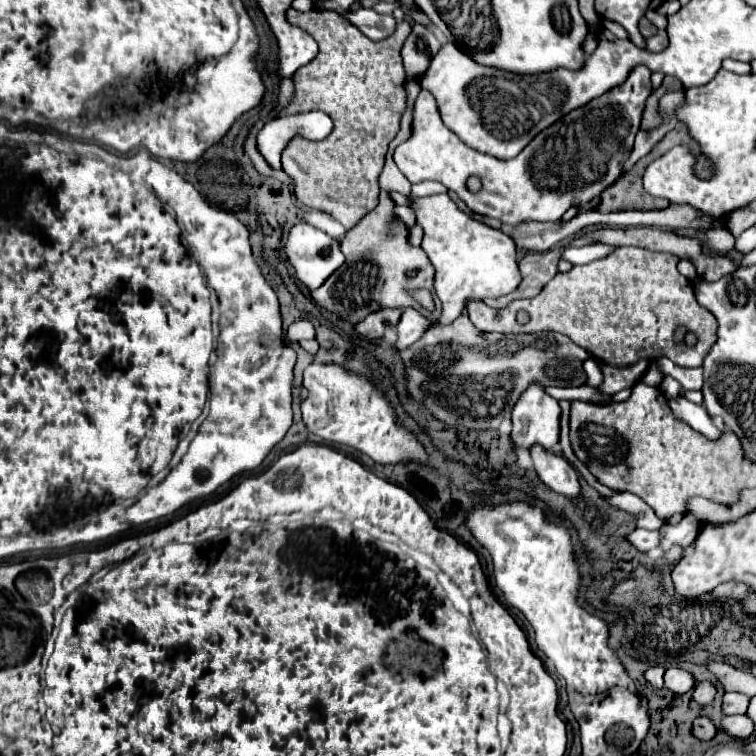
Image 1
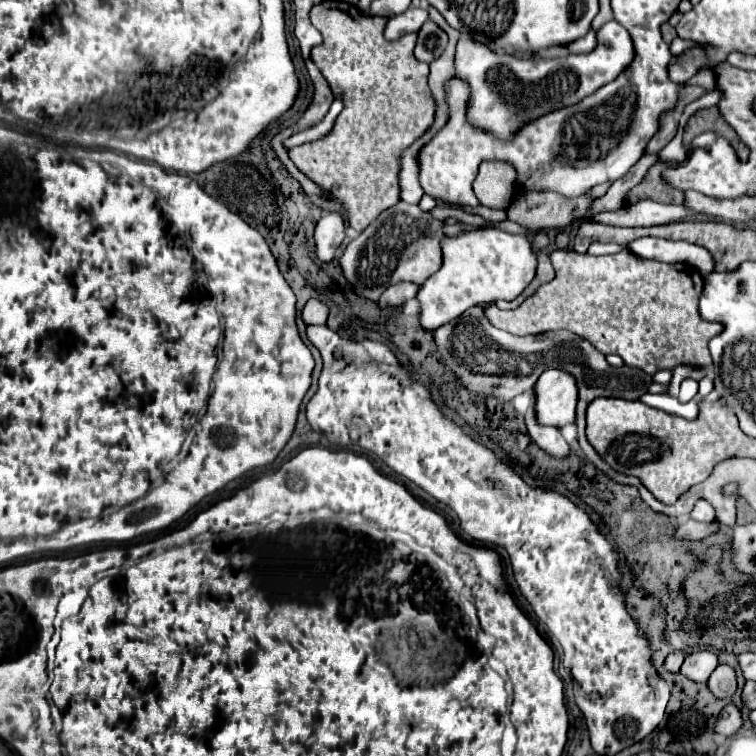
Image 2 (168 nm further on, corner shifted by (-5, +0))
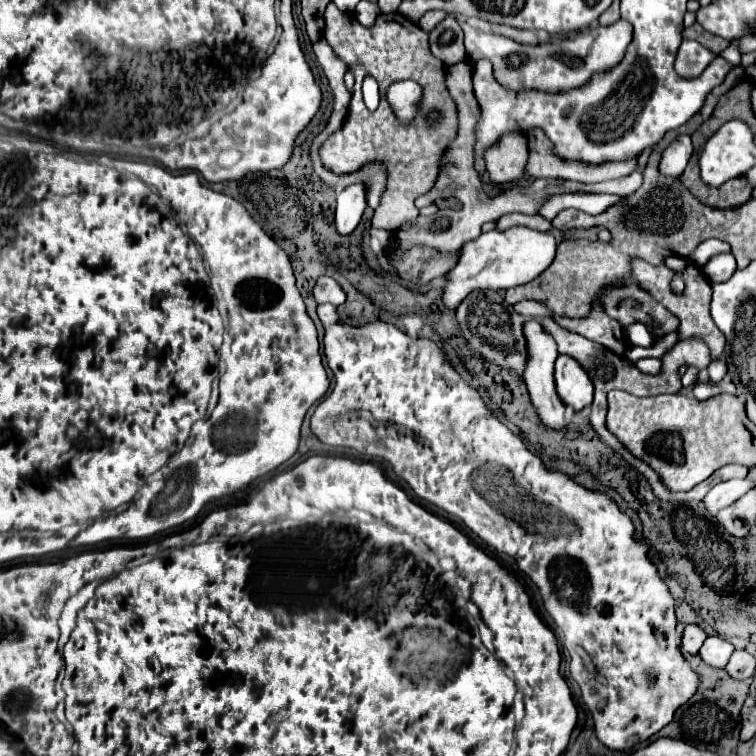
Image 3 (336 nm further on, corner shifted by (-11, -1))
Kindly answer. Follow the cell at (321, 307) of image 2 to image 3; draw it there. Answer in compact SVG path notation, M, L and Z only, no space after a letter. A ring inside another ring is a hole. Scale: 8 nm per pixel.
M320 276L316 286L314 286L314 300L316 300L316 304L334 304L334 306L340 306L340 304L344 304L346 294L338 286L336 280L332 280L328 276Z

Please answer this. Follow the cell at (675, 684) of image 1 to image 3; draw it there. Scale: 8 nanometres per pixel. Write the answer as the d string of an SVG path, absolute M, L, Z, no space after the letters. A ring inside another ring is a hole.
M708 636L700 648L700 658L712 668L724 668L734 652L734 646L720 636Z

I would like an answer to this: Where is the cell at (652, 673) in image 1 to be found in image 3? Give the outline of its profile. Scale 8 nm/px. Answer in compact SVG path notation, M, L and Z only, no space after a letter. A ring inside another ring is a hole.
M688 626L684 630L684 636L682 636L682 644L680 644L680 650L684 656L692 656L692 654L698 654L700 646L704 644L706 640L706 634L704 630L700 630L698 626Z

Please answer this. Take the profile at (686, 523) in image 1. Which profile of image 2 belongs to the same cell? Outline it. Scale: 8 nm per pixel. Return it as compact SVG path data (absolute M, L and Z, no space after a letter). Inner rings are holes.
M700 499L696 505L694 505L694 509L692 509L692 519L696 519L696 521L712 521L716 515L714 515L714 507L710 507L710 503L708 501L704 501L704 499Z

